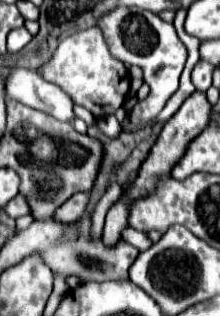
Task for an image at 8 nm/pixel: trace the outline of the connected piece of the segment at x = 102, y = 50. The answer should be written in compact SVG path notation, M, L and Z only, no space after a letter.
M90 27L80 33L66 37L56 51L52 53L50 61L44 63L38 71L46 81L62 87L76 105L86 107L96 119L104 119L114 115L130 89L130 75L122 61L118 61L110 51L108 43L100 31L100 27Z

